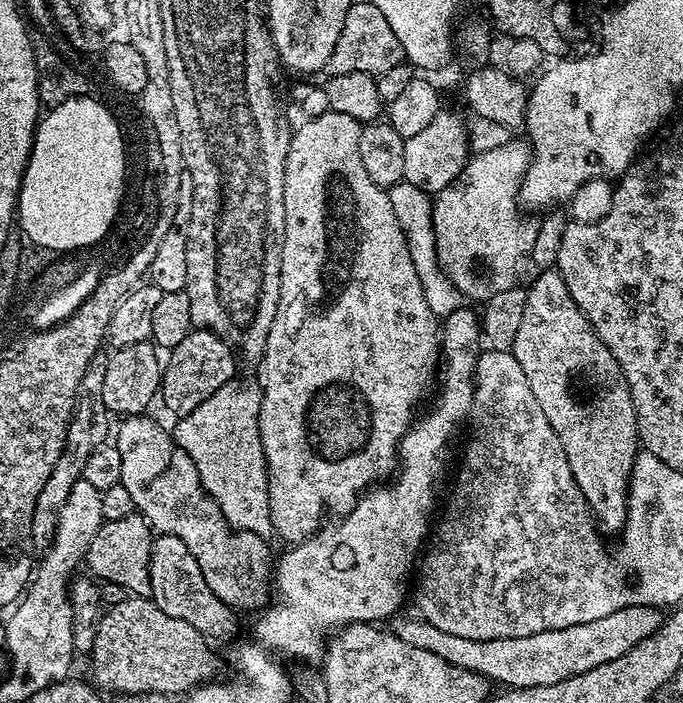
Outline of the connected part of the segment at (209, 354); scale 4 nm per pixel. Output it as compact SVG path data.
M204 328L186 334L186 338L182 338L182 342L178 342L167 356L158 396L161 401L164 399L166 407L176 411L177 417L193 412L199 404L206 402L206 398L210 398L210 394L229 384L237 375L238 356L232 345Z

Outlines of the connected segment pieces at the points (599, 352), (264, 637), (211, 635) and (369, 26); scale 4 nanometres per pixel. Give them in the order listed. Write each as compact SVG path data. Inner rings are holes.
M555 270L544 272L532 288L527 289L525 313L519 325L517 338L511 349L512 356L518 358L518 366L526 370L526 380L534 390L534 398L538 398L538 406L542 406L542 414L554 426L562 446L566 450L566 458L570 462L570 470L578 488L586 498L601 533L623 533L624 523L628 517L628 483L634 470L636 453L641 447L640 438L636 435L636 415L634 402L624 378L620 374L620 367L610 354L608 347L598 338L594 326L582 314L566 288L562 274ZM579 376L593 376L596 379L596 389L592 392L592 404L579 404L572 393L572 383Z
M459 309L442 320L442 379L439 381L440 397L428 413L421 415L400 440L398 471L393 482L373 487L356 502L356 507L343 515L341 524L321 527L314 535L299 544L293 544L284 557L279 557L274 568L274 600L259 613L256 636L266 648L276 652L297 652L300 656L319 657L331 633L347 624L384 622L401 611L404 591L409 591L408 575L413 575L414 565L430 536L428 515L436 504L436 483L448 464L444 451L460 423L469 419L472 395L476 389L476 364L482 348L482 331L475 318L465 309Z
M161 533L151 546L151 599L170 618L181 619L194 626L209 640L230 640L238 632L237 611L222 602L214 594L203 577L198 560L187 549L186 544L174 535Z
M353 2L346 14L346 22L342 22L342 34L338 34L334 54L330 54L322 72L325 77L355 72L377 77L386 74L386 70L394 70L394 66L405 63L405 60L402 43L398 42L393 28L377 6L371 2Z

